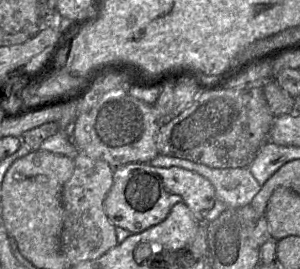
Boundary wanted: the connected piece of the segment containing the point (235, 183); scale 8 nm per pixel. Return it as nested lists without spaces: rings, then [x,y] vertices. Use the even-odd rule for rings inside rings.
[[[160,154],[156,156],[153,160],[151,160],[148,164],[155,167],[163,168],[176,166],[199,173],[212,183],[215,189],[216,199],[222,201],[227,208],[240,208],[250,204],[254,196],[258,193],[261,188],[256,179],[252,176],[248,167],[213,168],[190,160]]]

